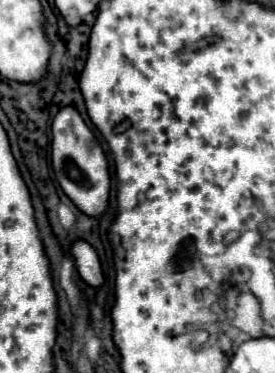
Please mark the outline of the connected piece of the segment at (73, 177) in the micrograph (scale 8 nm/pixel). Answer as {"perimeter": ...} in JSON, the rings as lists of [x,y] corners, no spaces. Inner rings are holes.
{"perimeter":[[[63,107],[51,125],[51,163],[53,173],[65,195],[89,217],[101,217],[109,207],[111,175],[107,157],[95,139],[93,131],[85,125],[83,117],[75,107]]]}

